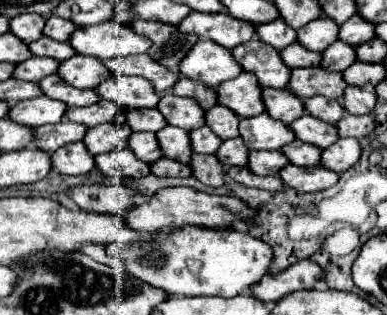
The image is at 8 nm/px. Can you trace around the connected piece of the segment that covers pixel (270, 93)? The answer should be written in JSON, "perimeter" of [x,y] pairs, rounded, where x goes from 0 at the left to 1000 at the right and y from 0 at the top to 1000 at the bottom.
{"perimeter":[[[680,279],[674,286],[680,305],[680,330],[685,330],[685,356],[721,387],[757,387],[767,381],[788,349],[783,349],[783,324],[757,311],[757,298],[747,298],[742,286],[695,286]]]}

